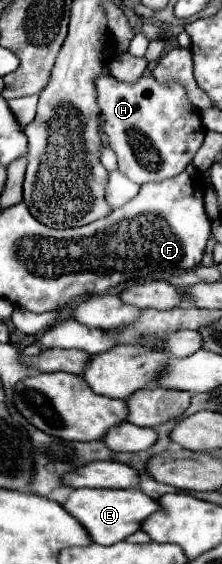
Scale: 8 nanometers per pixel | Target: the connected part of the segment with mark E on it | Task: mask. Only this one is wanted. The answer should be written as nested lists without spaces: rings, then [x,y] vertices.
[[[74,489],[64,503],[64,509],[74,515],[90,533],[90,539],[98,545],[114,545],[124,541],[128,535],[136,533],[140,525],[156,511],[160,505],[156,499],[144,495],[138,489]]]

